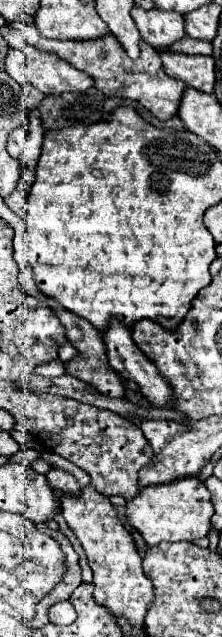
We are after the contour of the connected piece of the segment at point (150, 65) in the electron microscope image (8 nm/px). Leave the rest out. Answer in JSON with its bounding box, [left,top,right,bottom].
[21,24,185,122]

